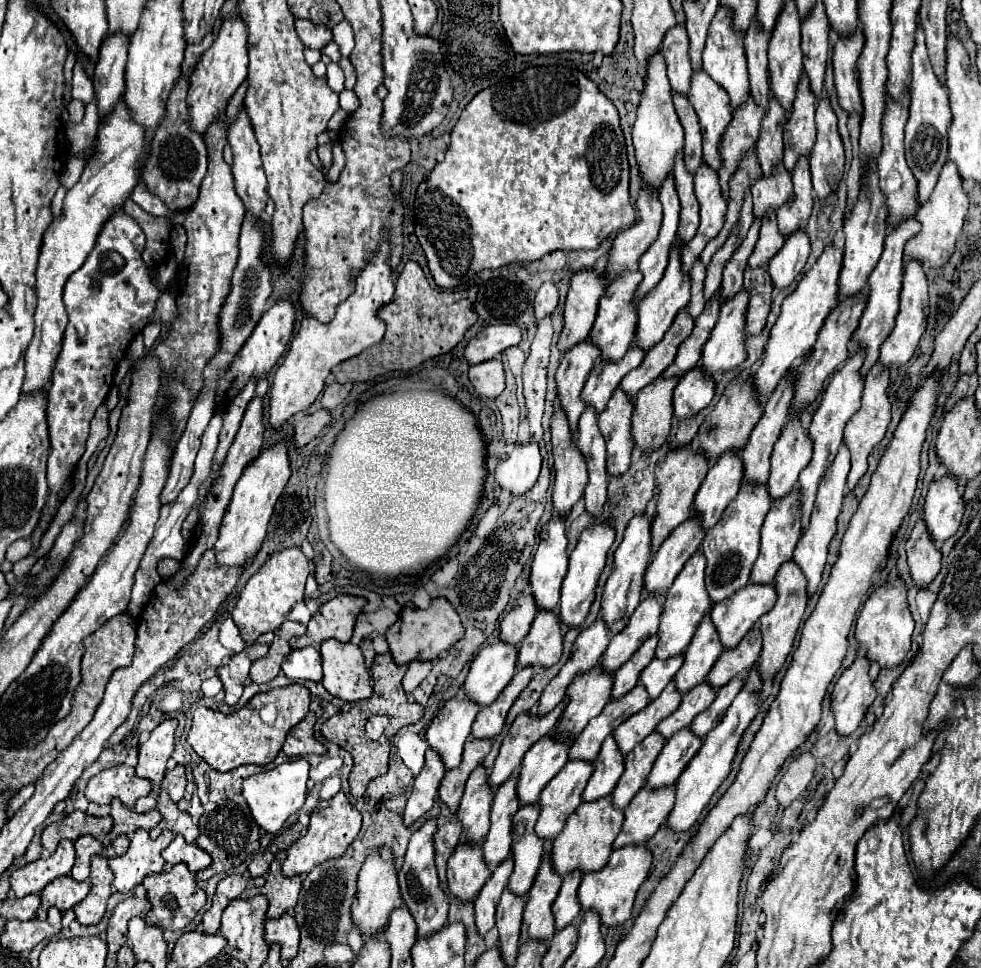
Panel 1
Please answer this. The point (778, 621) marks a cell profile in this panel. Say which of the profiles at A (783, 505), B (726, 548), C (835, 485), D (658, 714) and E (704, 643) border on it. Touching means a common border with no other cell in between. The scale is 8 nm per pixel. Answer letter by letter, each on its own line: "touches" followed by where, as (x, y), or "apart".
A: touches (780, 567)
B: apart
C: touches (804, 575)
D: apart
E: apart

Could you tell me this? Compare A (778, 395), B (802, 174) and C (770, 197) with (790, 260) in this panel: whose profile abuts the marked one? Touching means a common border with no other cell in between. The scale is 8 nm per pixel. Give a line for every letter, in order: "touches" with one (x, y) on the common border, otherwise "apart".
A: apart
B: touches (794, 231)
C: apart

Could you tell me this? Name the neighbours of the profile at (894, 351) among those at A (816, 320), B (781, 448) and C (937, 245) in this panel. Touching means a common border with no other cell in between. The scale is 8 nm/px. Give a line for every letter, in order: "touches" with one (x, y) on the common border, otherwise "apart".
A: apart
B: apart
C: touches (919, 263)

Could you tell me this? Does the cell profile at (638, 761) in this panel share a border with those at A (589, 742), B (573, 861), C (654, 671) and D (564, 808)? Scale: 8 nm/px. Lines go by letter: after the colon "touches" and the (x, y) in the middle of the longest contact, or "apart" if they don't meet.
A: apart
B: touches (614, 805)
C: apart
D: apart

